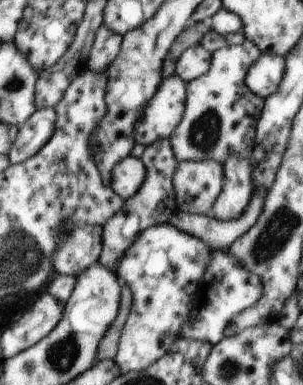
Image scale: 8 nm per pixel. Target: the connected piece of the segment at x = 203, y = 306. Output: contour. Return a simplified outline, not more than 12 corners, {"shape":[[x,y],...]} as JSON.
{"shape":[[230,252],[211,261],[179,339],[215,345],[263,295]]}

